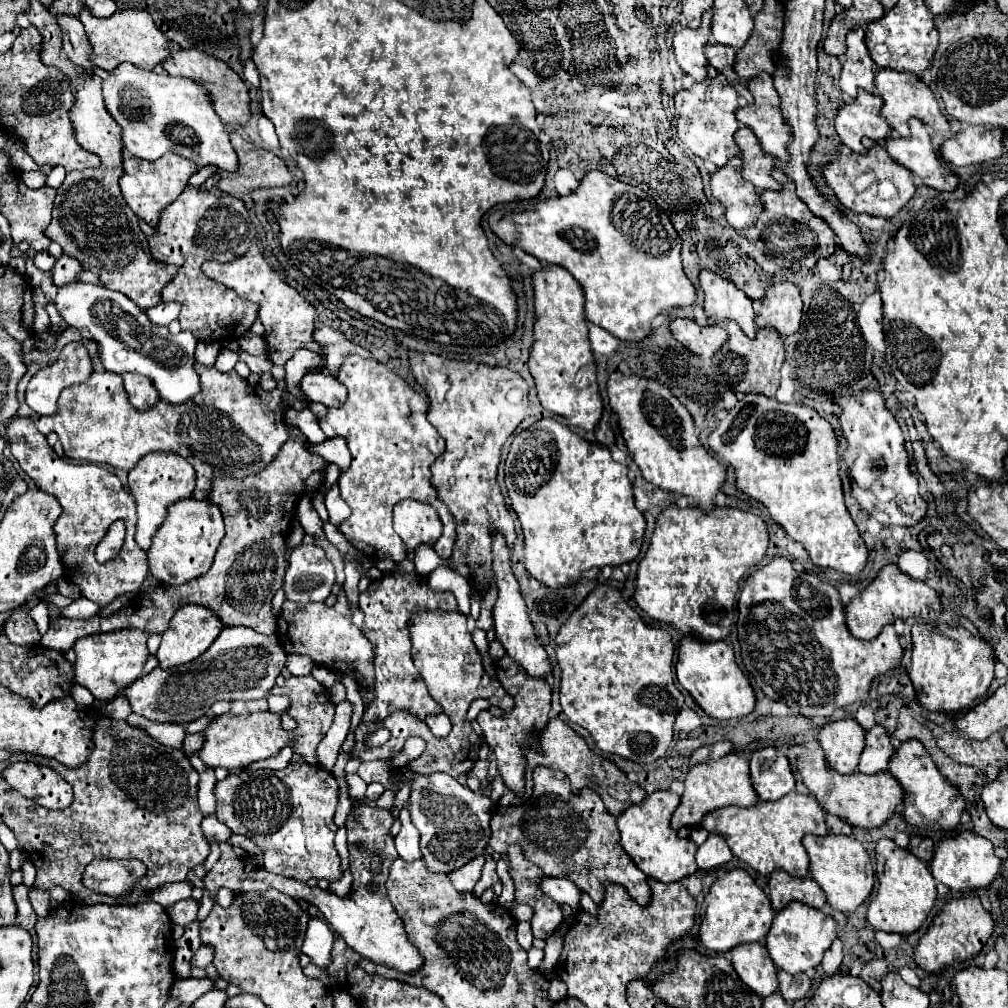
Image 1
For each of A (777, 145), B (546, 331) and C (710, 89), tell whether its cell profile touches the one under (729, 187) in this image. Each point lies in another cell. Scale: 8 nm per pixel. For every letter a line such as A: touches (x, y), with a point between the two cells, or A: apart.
A: apart
B: apart
C: touches (729, 159)

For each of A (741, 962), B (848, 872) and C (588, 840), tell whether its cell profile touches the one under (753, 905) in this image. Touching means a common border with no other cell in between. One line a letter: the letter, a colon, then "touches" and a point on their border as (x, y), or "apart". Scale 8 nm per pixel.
A: touches (745, 943)
B: apart
C: apart

